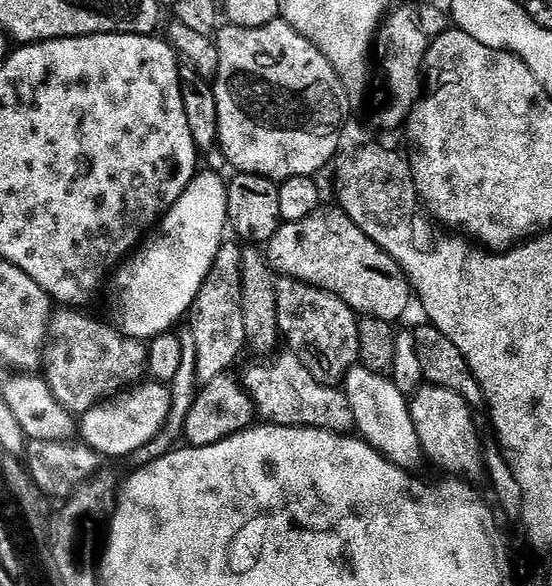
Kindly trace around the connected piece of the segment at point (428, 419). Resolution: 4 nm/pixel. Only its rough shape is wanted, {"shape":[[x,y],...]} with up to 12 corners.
{"shape":[[423,385],[410,399],[423,456],[479,466],[472,408]]}

